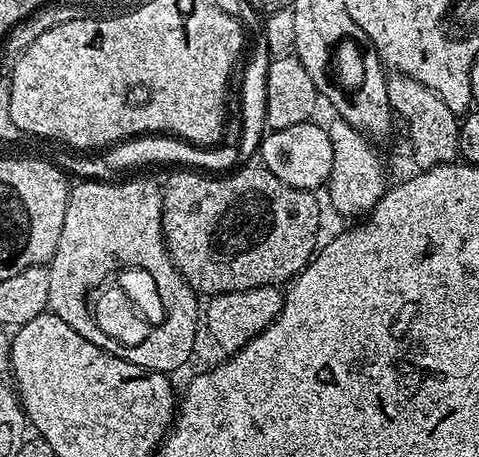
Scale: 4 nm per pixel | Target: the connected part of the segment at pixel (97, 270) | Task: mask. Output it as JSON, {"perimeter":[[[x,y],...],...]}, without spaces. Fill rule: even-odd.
{"perimeter":[[[128,179],[125,183],[80,183],[68,192],[66,205],[66,221],[62,229],[62,237],[58,241],[58,249],[54,253],[51,263],[47,264],[50,273],[50,301],[48,311],[62,317],[74,333],[82,333],[86,341],[98,345],[111,355],[122,357],[130,361],[130,365],[138,365],[143,371],[162,371],[173,373],[192,355],[196,347],[196,330],[202,327],[202,303],[198,293],[182,277],[182,273],[174,265],[164,243],[162,229],[162,209],[164,208],[164,193],[161,184],[152,179]],[[137,267],[150,273],[158,285],[162,305],[165,306],[165,319],[161,324],[153,326],[146,341],[133,347],[106,337],[106,333],[97,323],[93,308],[88,308],[88,294],[99,288],[107,275],[115,276],[123,268]]]}

